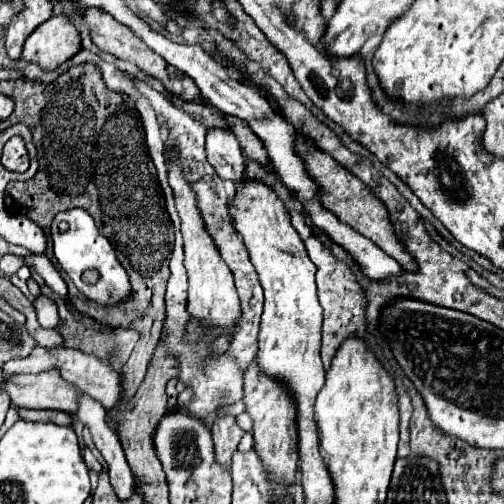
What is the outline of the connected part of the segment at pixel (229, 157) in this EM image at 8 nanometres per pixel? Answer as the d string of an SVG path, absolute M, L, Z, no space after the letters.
M213 129L207 133L207 161L215 167L221 179L229 179L233 183L243 183L245 179L245 157L233 133L225 129Z

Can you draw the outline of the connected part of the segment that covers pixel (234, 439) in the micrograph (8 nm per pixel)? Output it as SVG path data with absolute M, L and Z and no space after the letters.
M223 415L223 417L217 417L215 419L213 429L211 429L211 435L213 435L217 463L229 467L231 465L231 459L233 459L233 453L237 451L237 445L241 441L241 437L245 435L245 431L237 427L235 417Z

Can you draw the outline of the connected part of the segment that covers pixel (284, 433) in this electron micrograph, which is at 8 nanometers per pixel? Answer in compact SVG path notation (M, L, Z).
M255 361L245 373L243 385L243 403L245 411L253 419L253 441L255 453L259 455L265 471L271 481L279 481L285 489L291 489L297 473L297 429L293 429L293 405L289 405L289 397L285 397L285 389L281 385L273 385L267 377L257 373Z

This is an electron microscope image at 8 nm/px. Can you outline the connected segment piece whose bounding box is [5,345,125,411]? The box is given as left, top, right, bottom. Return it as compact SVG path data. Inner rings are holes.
M35 345L33 351L23 357L23 359L11 359L5 363L5 375L7 373L41 373L41 371L49 371L49 369L57 369L61 371L61 377L73 385L77 385L83 393L91 395L93 399L97 399L107 411L117 407L123 401L123 377L117 375L109 365L105 365L105 361L93 357L93 355L85 355L79 349L69 349L69 347L55 347L55 349L47 349L41 345Z

